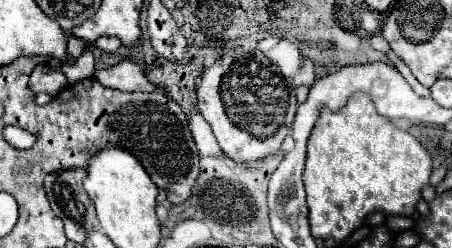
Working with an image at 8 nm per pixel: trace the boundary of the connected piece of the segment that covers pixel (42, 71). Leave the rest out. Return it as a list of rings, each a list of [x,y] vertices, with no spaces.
[[[39,64],[33,68],[31,76],[29,76],[29,90],[33,94],[39,92],[47,92],[51,96],[59,94],[59,90],[63,90],[67,86],[67,78],[61,70],[53,70],[45,64]]]

